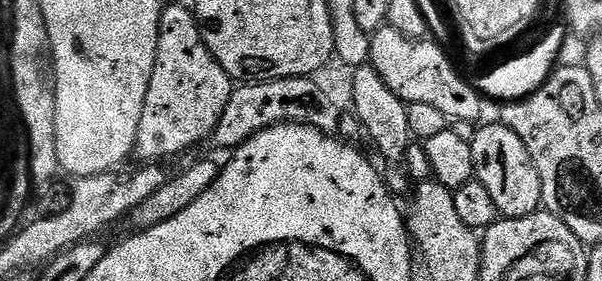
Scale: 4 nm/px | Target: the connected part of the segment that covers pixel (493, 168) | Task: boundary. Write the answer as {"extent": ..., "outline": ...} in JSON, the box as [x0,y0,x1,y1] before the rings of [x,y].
{"extent":[470,121,543,219],"outline":[[[501,121],[478,127],[475,140],[470,143],[474,173],[496,201],[499,216],[515,219],[530,215],[543,206],[540,173],[529,156],[524,142]]]}

